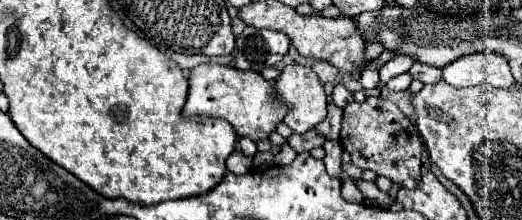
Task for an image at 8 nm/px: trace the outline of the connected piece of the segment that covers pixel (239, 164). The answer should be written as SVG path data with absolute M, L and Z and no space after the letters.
M233 151L227 159L227 171L231 173L237 173L237 175L243 175L251 169L251 157L245 157L241 151Z

